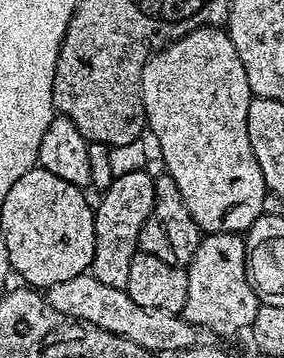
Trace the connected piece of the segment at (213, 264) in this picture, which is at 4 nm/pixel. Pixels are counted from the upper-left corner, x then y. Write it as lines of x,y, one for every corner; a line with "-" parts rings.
208,233
200,240
191,264
186,266
189,295
181,316
200,330
212,329
223,337
250,330
261,297
247,272
247,247
237,233

